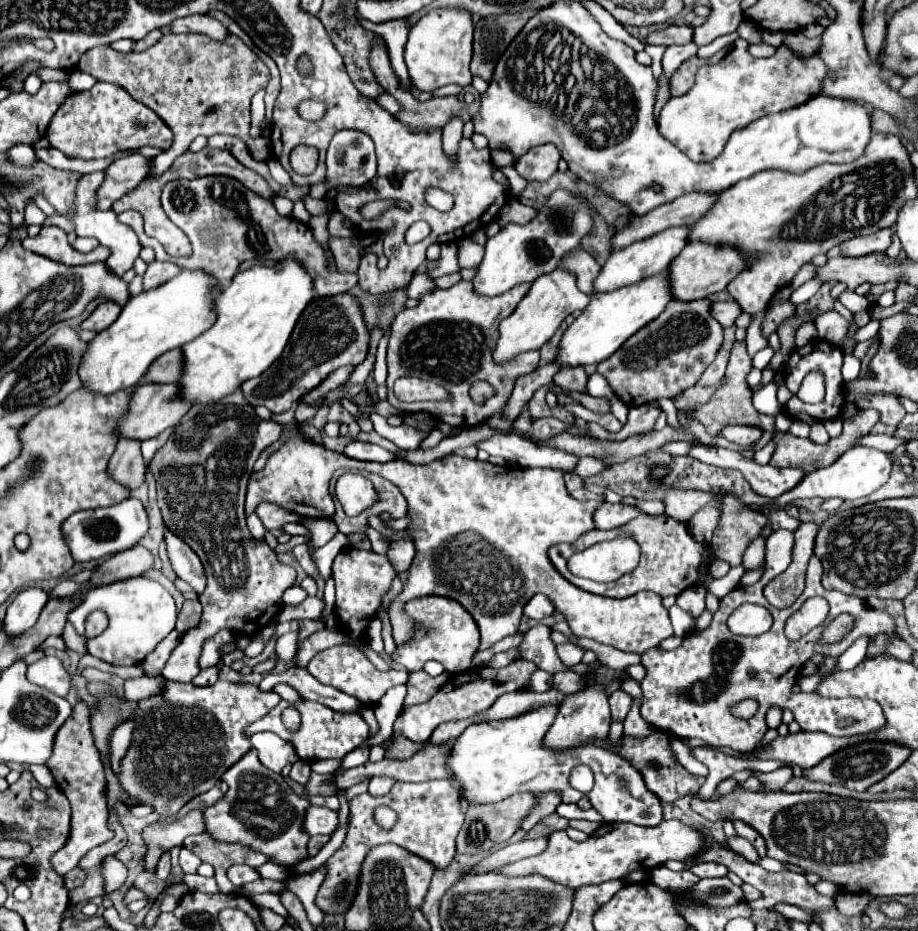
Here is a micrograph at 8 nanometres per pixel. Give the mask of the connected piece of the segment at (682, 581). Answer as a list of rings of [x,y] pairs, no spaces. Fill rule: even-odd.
[[[637,517],[635,521],[631,521],[631,529],[629,527],[621,527],[621,529],[613,529],[613,531],[591,531],[585,533],[585,537],[579,537],[573,543],[561,543],[561,545],[553,545],[549,549],[549,559],[553,563],[553,567],[573,585],[577,585],[583,591],[595,593],[595,595],[603,595],[603,597],[613,597],[613,599],[623,599],[629,595],[635,595],[639,591],[653,591],[661,597],[667,595],[679,595],[681,591],[685,591],[687,587],[695,585],[697,575],[701,571],[701,545],[697,541],[693,541],[693,537],[687,533],[687,527],[671,517]],[[617,537],[631,537],[637,541],[637,545],[641,547],[641,561],[635,567],[633,573],[621,577],[615,583],[593,583],[581,577],[575,577],[569,573],[569,569],[565,567],[567,557],[571,557],[577,551],[583,551],[599,541],[605,539],[617,539]]]

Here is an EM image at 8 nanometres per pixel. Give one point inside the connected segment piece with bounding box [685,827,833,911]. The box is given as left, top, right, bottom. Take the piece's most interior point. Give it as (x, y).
(792, 888)

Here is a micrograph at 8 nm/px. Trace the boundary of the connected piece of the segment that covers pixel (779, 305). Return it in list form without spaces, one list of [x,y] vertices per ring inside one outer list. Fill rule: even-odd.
[[[779,299],[779,301],[771,301],[767,315],[763,319],[763,337],[769,337],[783,319],[787,319],[791,313],[795,311],[791,299]]]

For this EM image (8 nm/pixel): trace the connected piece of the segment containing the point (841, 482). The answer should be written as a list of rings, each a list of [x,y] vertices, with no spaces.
[[[851,447],[849,451],[845,451],[839,461],[835,461],[833,465],[829,467],[823,467],[823,469],[817,469],[813,473],[809,473],[795,489],[791,489],[789,493],[783,493],[779,497],[775,497],[771,503],[767,505],[761,505],[759,511],[765,515],[765,517],[771,517],[773,511],[777,509],[783,509],[787,507],[791,501],[799,499],[799,497],[825,497],[825,499],[831,499],[831,497],[841,497],[845,501],[849,499],[859,499],[859,497],[867,497],[869,493],[877,491],[879,487],[883,487],[887,481],[889,481],[889,475],[893,471],[893,463],[889,459],[889,455],[881,449],[875,449],[875,447]]]

